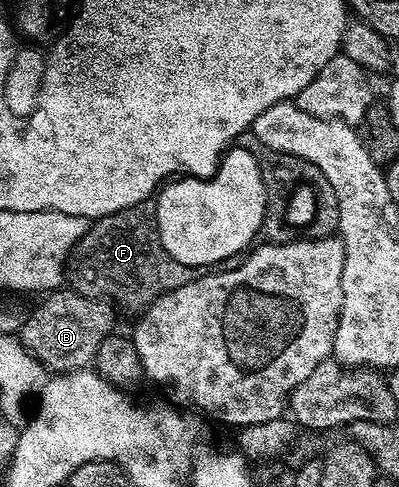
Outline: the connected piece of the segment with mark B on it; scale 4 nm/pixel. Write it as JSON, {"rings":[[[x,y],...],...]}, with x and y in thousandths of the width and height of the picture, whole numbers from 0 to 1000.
{"rings":[[[178,589],[123,600],[110,614],[80,645],[58,653],[45,682],[50,702],[133,768],[188,766],[195,758],[223,756],[238,743],[246,713],[256,713],[268,692],[283,690],[293,637],[248,610],[211,610]]]}

